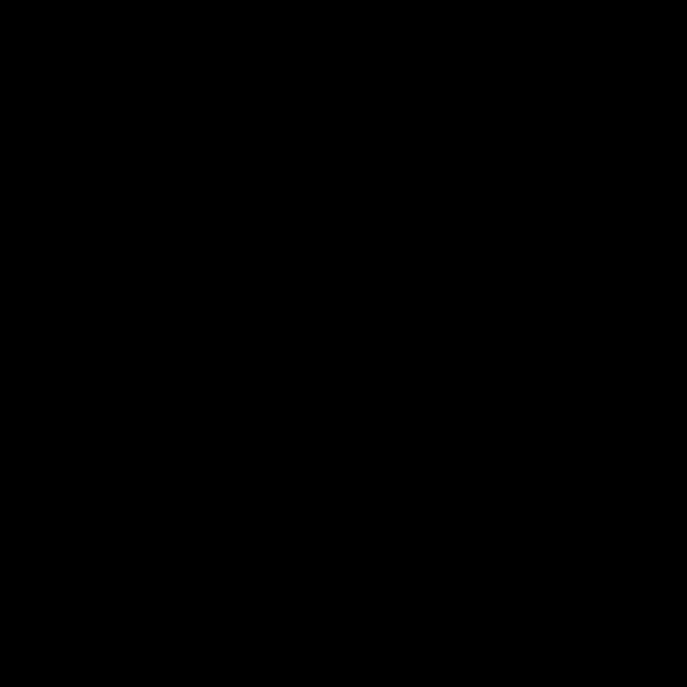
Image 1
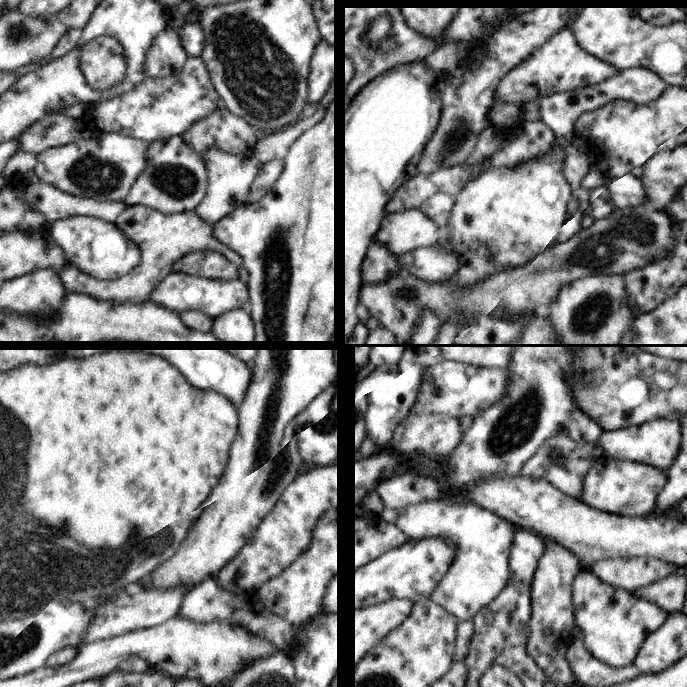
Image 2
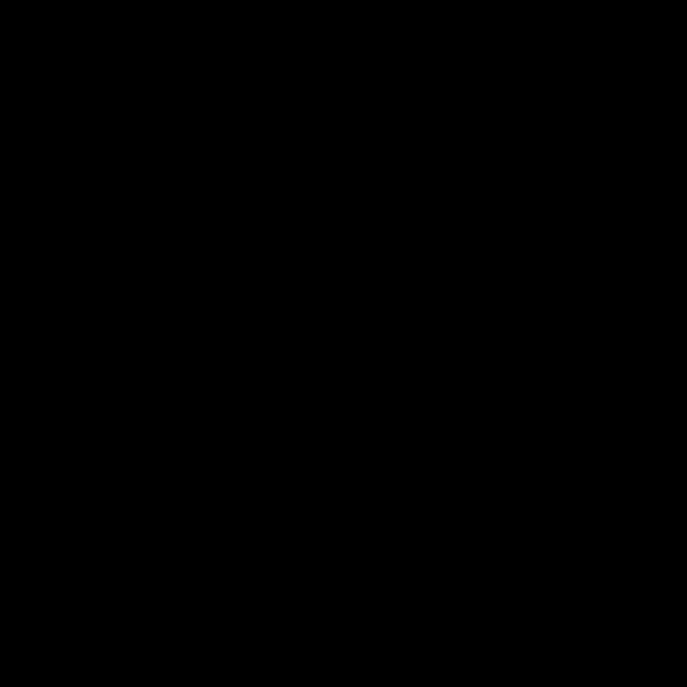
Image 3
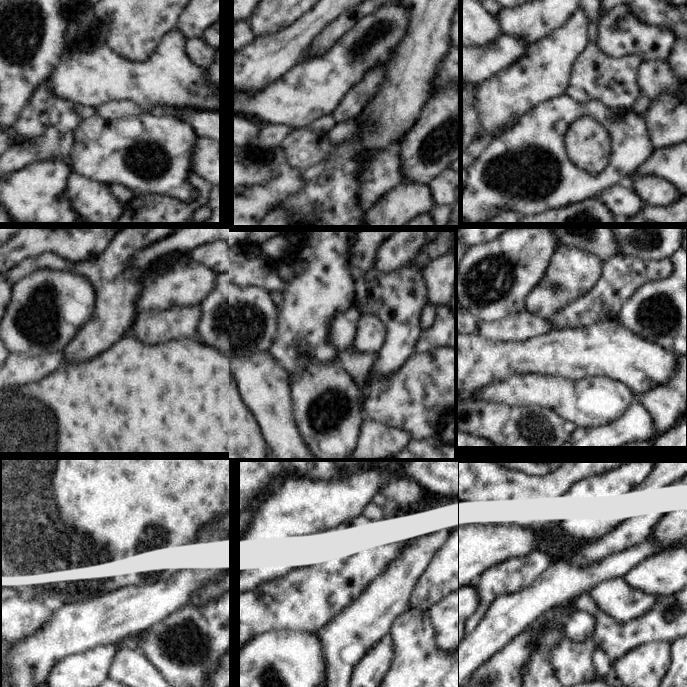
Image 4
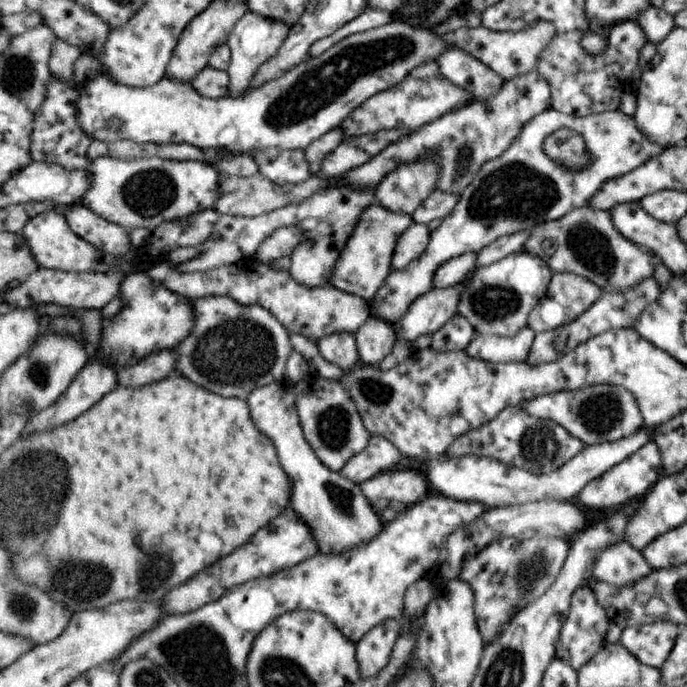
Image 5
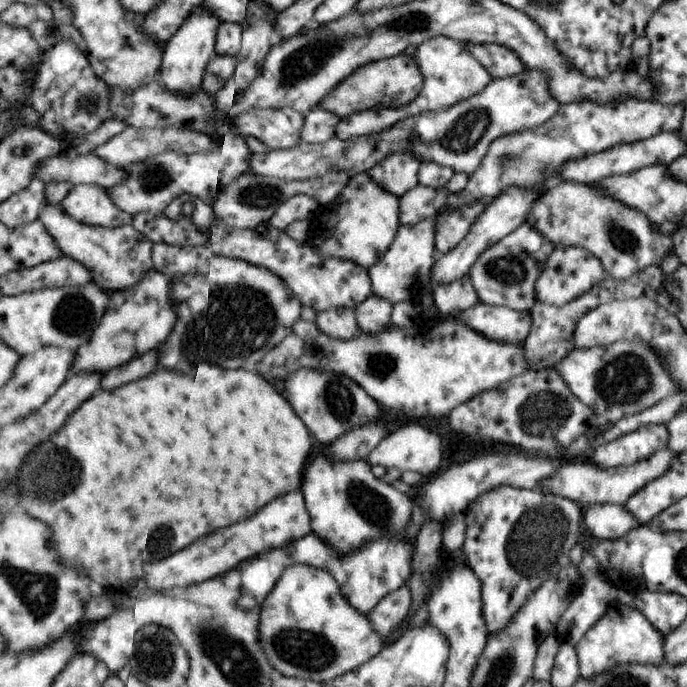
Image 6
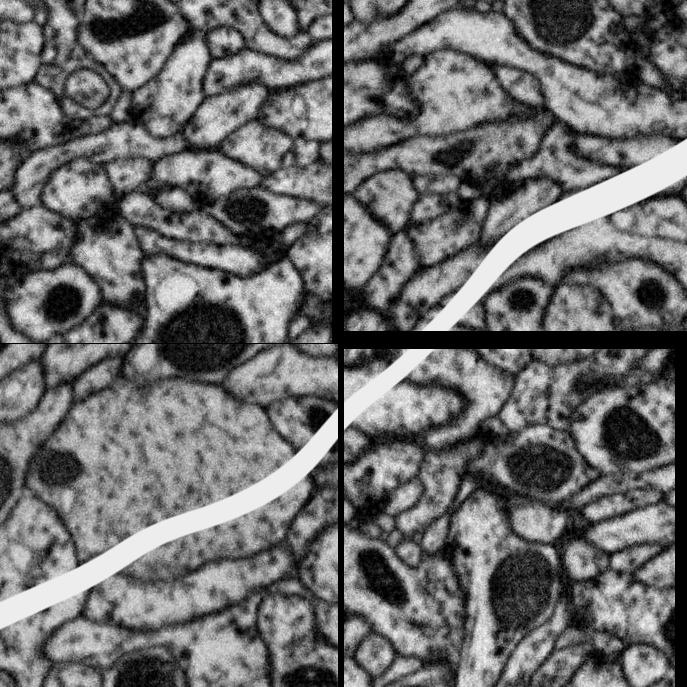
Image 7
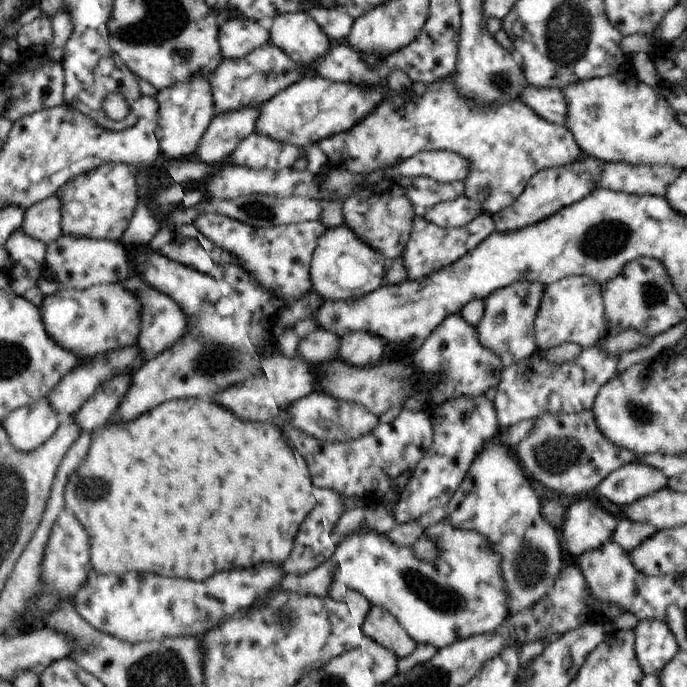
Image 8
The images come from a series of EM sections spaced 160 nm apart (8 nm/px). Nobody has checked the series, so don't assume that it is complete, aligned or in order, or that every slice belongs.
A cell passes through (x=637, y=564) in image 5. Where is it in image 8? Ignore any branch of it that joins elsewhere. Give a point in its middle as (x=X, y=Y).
(x=586, y=526)

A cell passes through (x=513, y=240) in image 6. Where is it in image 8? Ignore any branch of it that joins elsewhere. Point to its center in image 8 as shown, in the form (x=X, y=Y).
(x=507, y=328)

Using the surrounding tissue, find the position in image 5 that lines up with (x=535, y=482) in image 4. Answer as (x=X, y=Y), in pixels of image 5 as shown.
(x=540, y=483)

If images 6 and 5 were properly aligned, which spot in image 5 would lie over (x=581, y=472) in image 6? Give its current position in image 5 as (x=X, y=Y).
(x=577, y=504)

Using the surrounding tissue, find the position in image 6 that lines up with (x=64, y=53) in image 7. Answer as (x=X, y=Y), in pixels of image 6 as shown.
(x=70, y=68)

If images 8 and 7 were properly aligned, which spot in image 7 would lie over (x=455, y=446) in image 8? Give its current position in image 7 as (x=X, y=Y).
(x=450, y=466)

